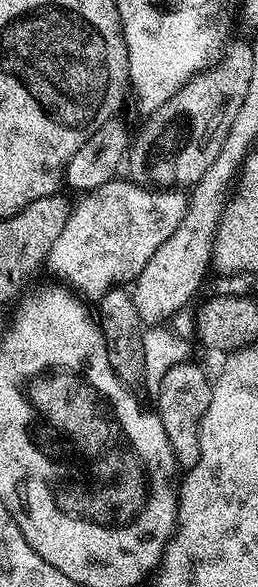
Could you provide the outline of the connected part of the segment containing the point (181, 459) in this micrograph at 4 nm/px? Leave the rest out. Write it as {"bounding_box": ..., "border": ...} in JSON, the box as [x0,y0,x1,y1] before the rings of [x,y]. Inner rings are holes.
{"bounding_box":[155,360,212,471],"border":[[[191,360],[174,364],[170,369],[159,375],[160,391],[156,394],[155,413],[162,420],[162,428],[166,428],[166,440],[176,457],[177,467],[185,471],[198,464],[200,455],[200,418],[206,412],[212,395],[210,375],[203,365],[196,366]]]}

